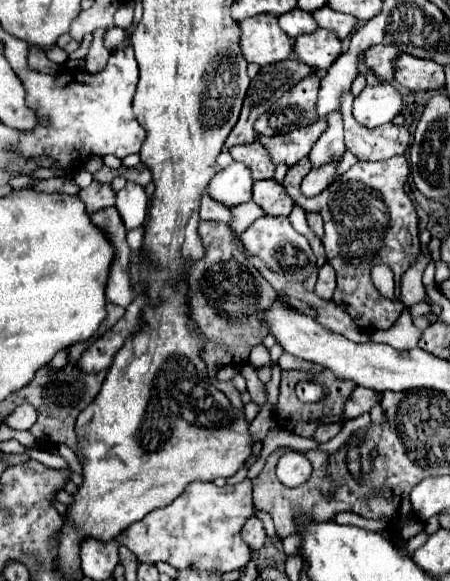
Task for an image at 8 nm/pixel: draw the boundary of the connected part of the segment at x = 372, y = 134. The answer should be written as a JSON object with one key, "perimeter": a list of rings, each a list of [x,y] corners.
{"perimeter":[[[351,91],[346,92],[341,99],[340,112],[346,149],[354,153],[360,161],[382,161],[394,155],[404,155],[408,149],[410,133],[404,127],[396,127],[392,123],[376,129],[366,129],[358,125],[352,117],[353,100]]]}

